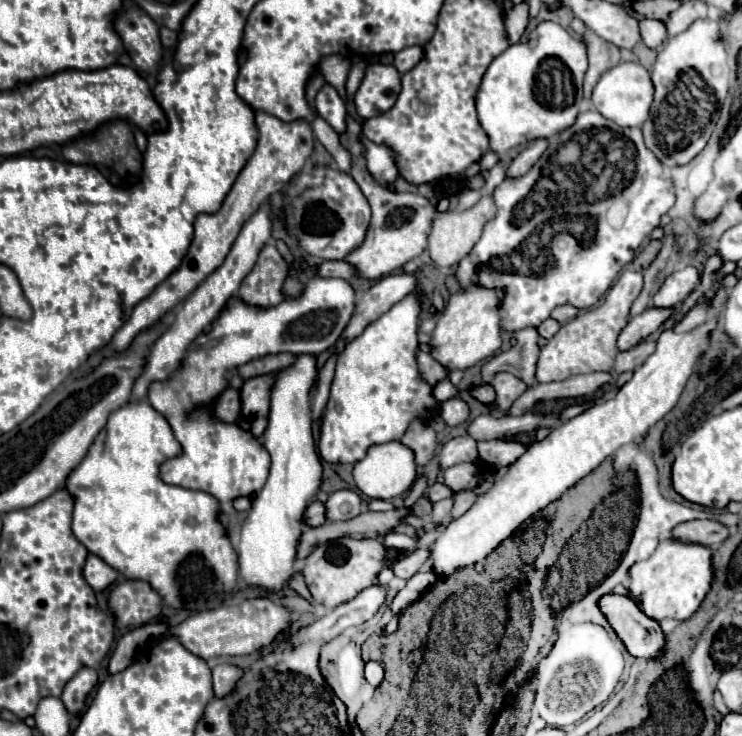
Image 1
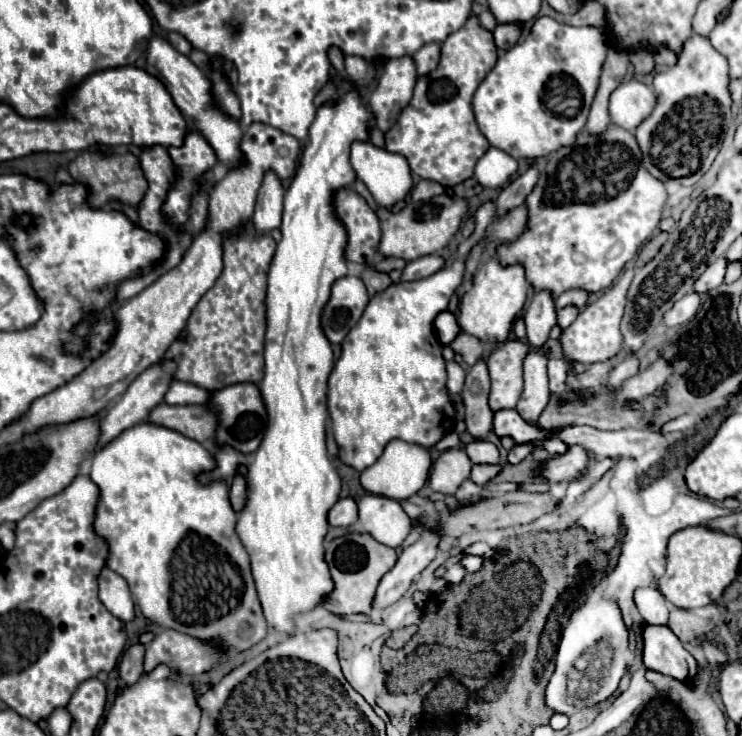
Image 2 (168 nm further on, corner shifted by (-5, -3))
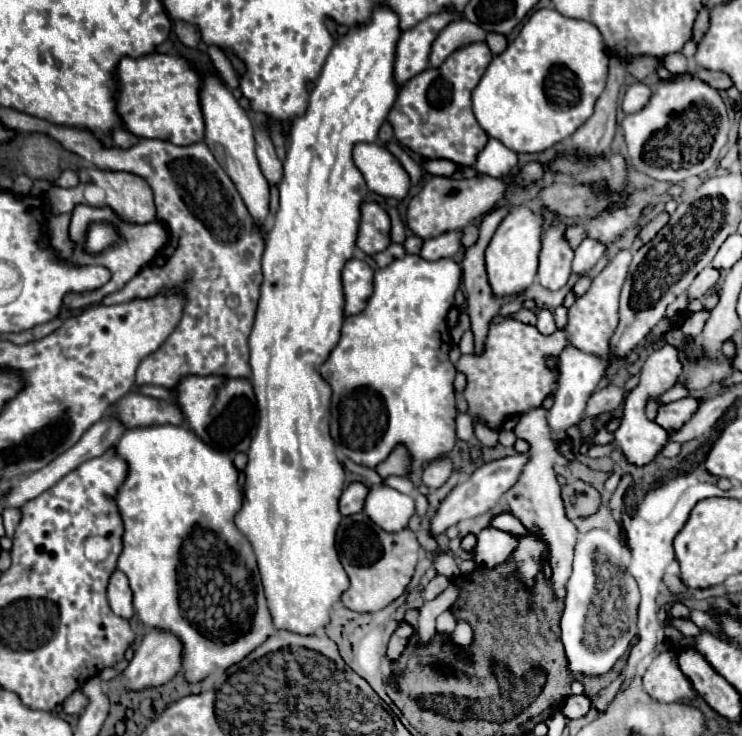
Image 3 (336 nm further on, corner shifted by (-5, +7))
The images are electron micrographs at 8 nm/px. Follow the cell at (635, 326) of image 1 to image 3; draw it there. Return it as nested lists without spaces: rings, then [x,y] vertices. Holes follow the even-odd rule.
[[[707,266],[703,272],[699,272],[699,276],[695,276],[693,284],[689,286],[689,290],[687,290],[689,300],[697,300],[697,298],[701,300],[717,282],[719,282],[719,272],[715,272],[715,268]]]

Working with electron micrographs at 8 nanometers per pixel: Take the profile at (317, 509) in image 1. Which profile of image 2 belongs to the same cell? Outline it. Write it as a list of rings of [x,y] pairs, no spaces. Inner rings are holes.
[[[341,498],[329,510],[329,524],[331,526],[351,526],[357,522],[357,504],[353,498]]]

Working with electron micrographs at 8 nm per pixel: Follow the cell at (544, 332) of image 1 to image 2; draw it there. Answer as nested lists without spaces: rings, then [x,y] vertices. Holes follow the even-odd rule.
[[[565,306],[563,310],[557,312],[557,324],[561,328],[567,328],[577,318],[577,314],[579,314],[579,308],[577,306]]]

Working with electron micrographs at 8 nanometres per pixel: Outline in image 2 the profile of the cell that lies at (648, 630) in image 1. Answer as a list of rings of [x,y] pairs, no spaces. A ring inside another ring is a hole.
[[[645,626],[643,642],[643,662],[649,670],[667,674],[693,688],[699,664],[667,626]]]

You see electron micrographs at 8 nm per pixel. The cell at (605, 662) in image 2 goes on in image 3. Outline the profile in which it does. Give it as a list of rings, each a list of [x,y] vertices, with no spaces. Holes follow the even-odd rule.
[[[605,530],[583,534],[575,546],[575,562],[565,586],[567,598],[561,616],[561,640],[567,656],[567,670],[573,680],[607,674],[625,654],[637,632],[639,588],[625,568],[621,548],[621,542]]]

